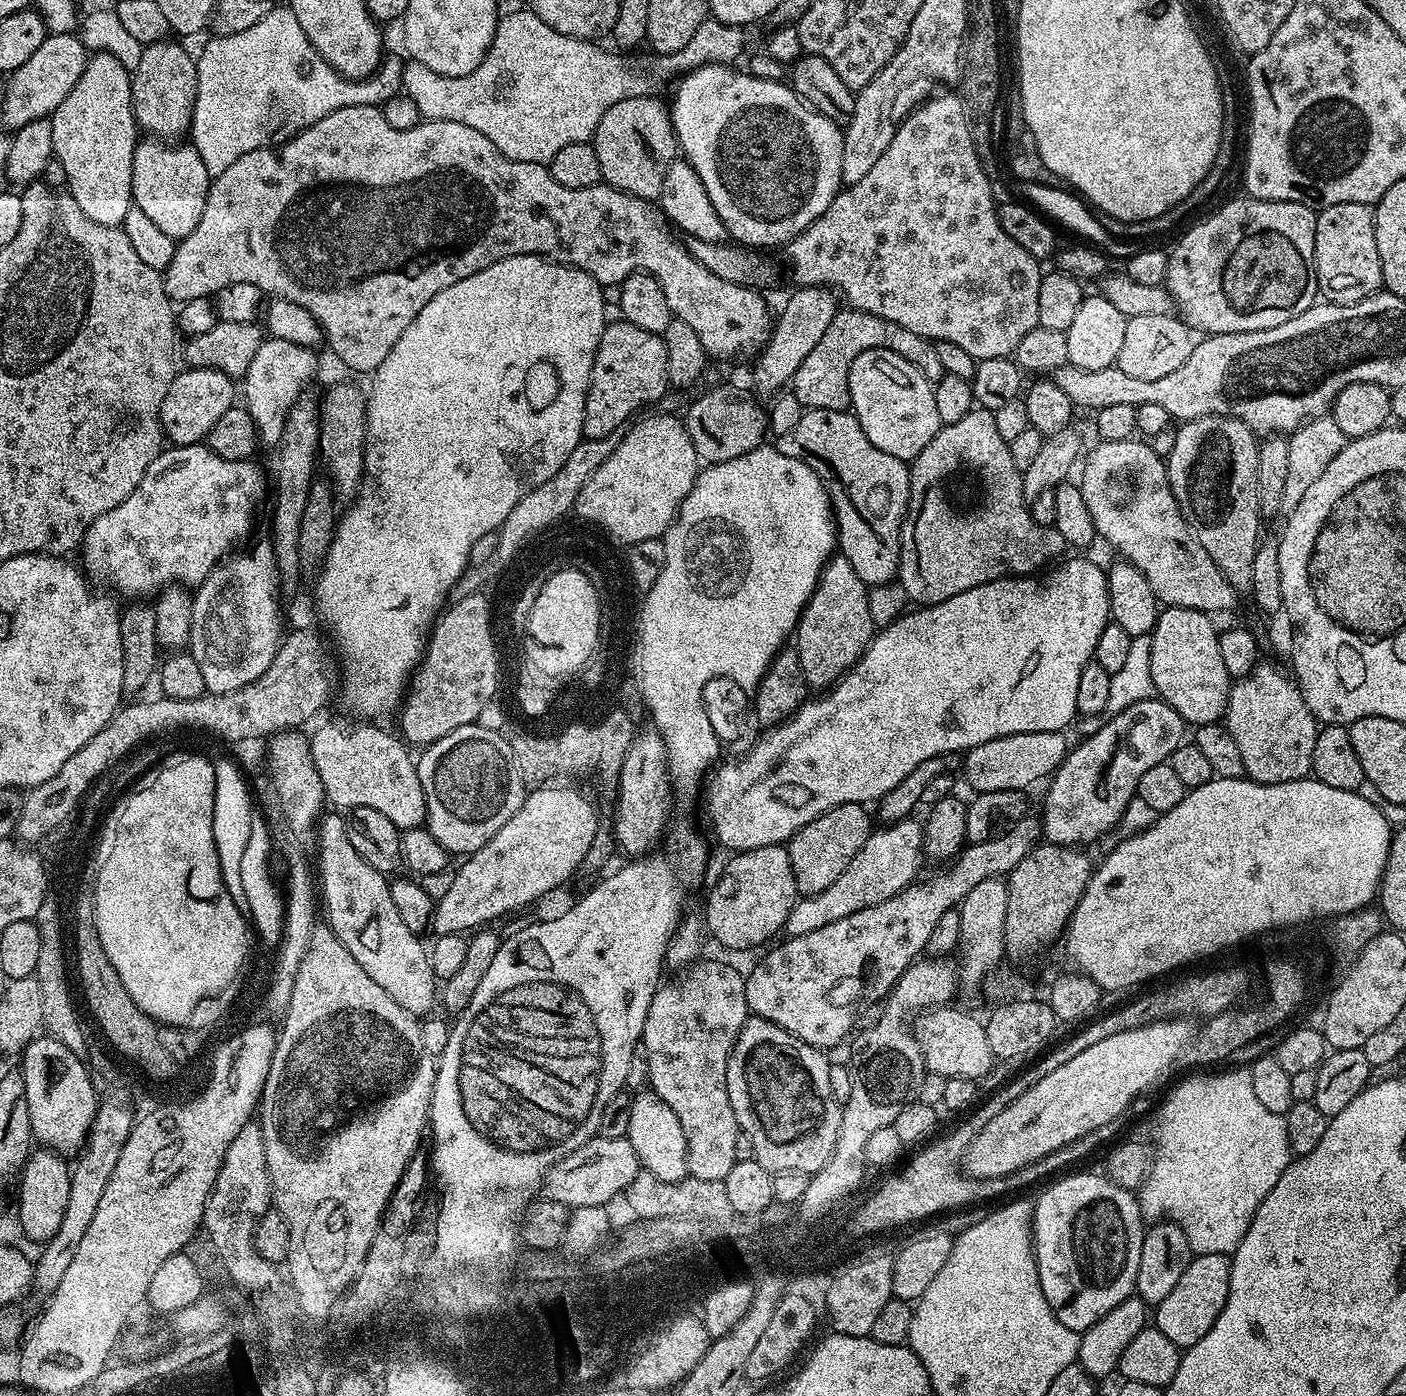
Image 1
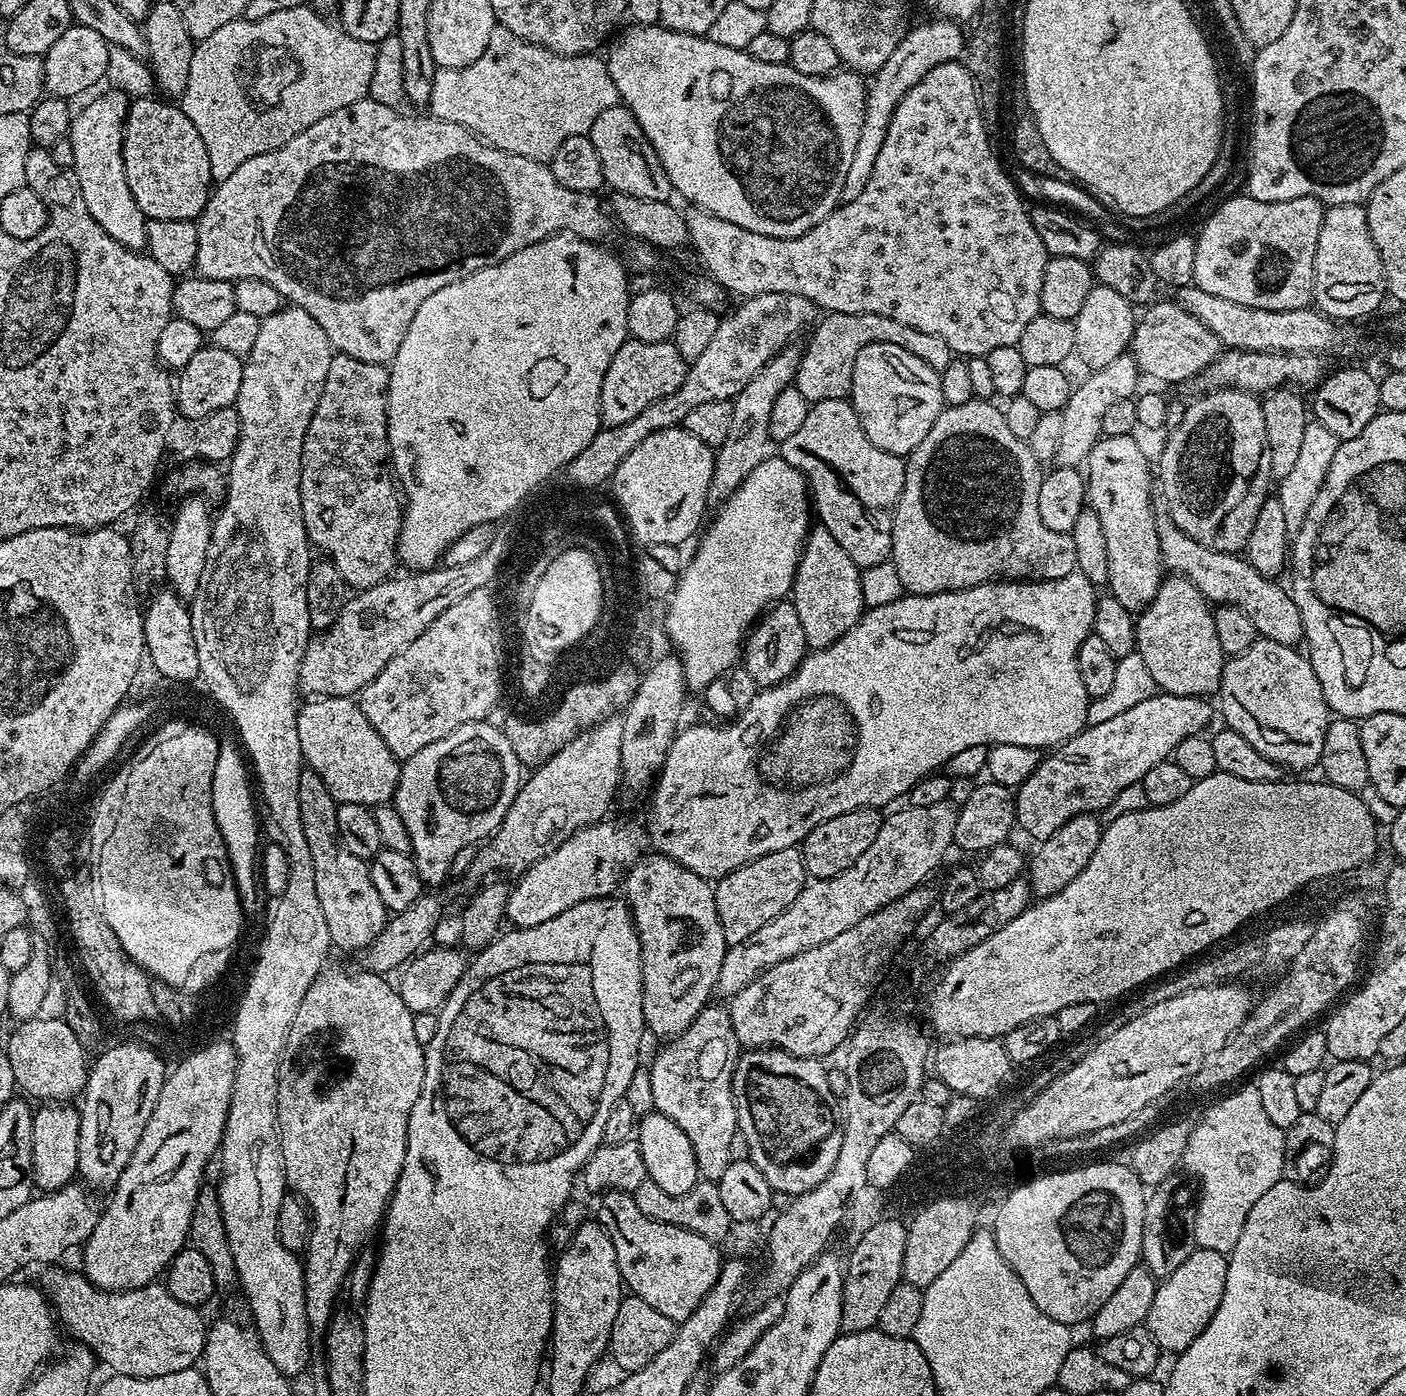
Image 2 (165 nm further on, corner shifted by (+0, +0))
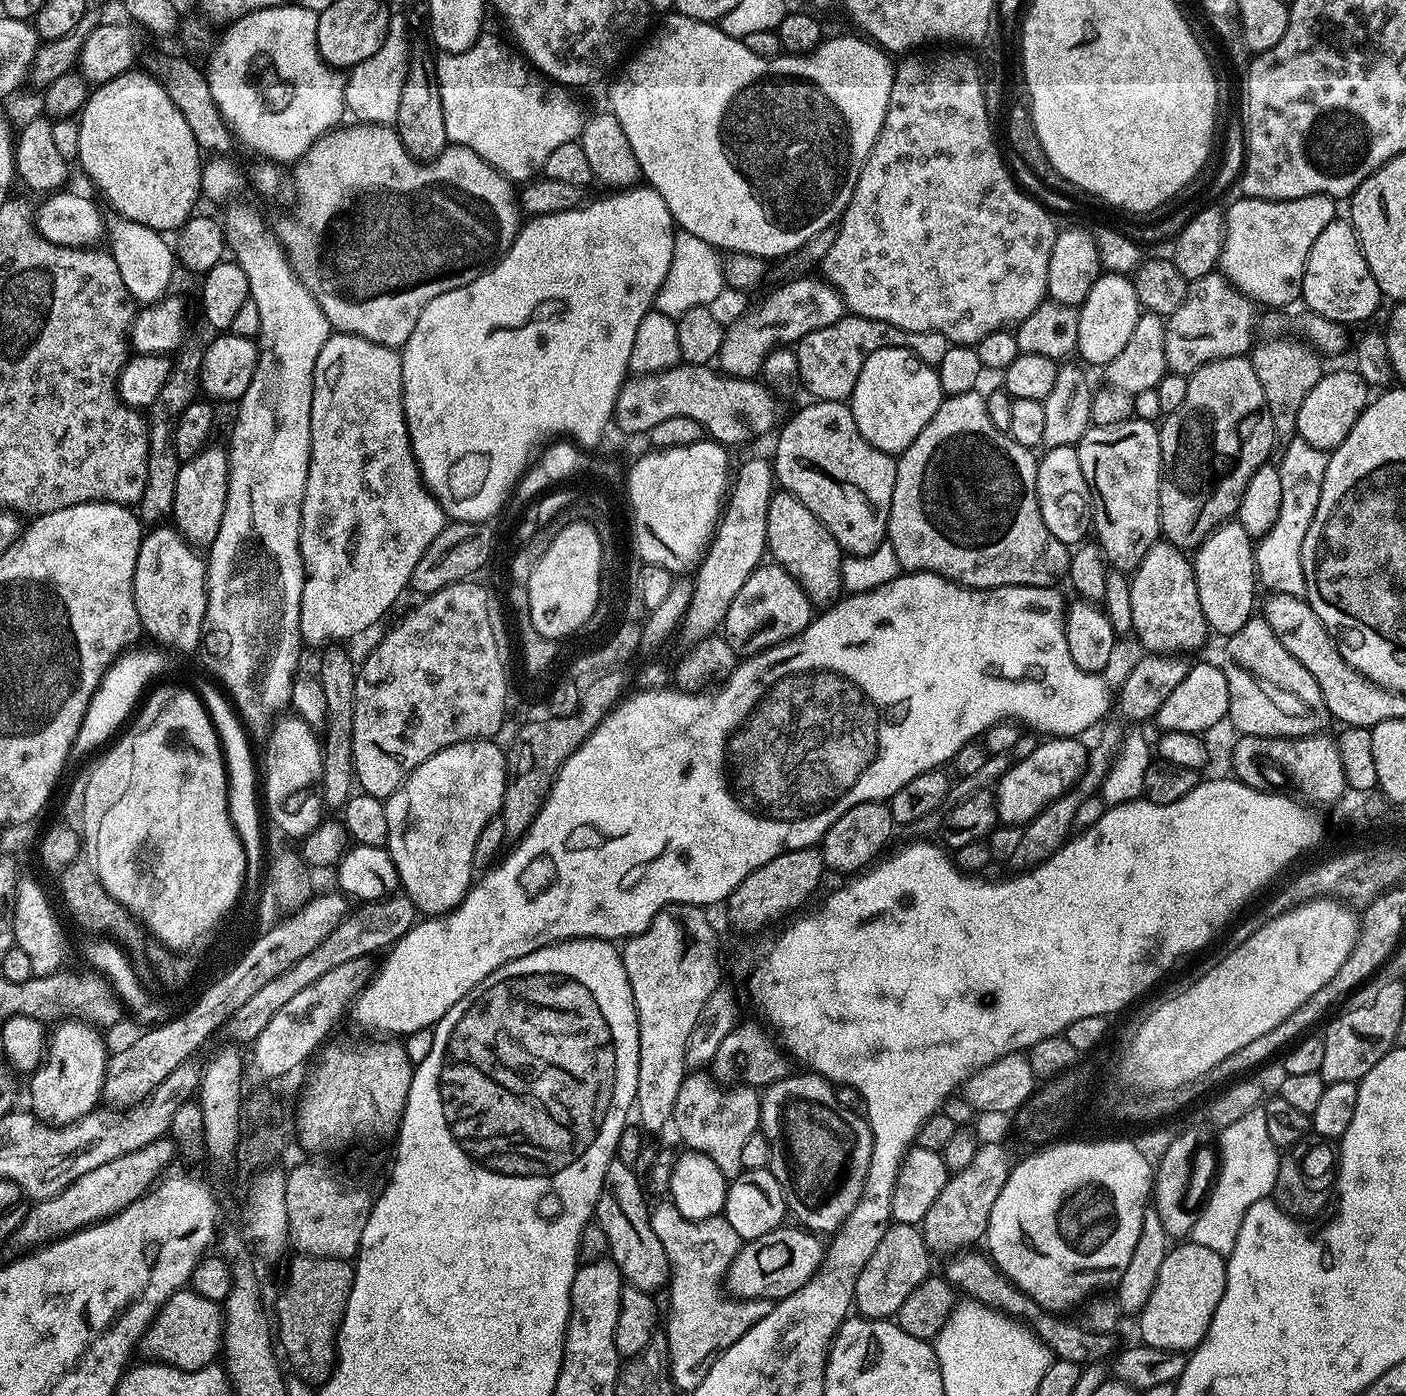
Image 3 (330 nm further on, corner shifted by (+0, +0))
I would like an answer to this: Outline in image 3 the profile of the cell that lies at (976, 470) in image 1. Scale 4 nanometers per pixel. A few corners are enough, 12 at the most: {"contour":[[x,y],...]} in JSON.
{"contour":[[979,391],[896,460],[905,573],[1051,588],[1033,449]]}

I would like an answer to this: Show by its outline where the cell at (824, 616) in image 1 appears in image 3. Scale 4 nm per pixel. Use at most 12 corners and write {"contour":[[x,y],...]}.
{"contour":[[783,490],[766,518],[771,559],[813,605],[841,595],[842,550]]}

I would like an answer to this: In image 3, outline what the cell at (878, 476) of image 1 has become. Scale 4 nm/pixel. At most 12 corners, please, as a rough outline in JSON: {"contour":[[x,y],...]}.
{"contour":[[847,403],[779,429],[774,480],[849,556],[885,543],[896,460]]}

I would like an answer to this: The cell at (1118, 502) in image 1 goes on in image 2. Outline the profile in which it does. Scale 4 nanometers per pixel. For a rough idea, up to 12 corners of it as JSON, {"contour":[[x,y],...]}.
{"contour":[[1156,516],[1160,558],[1216,606],[1242,610],[1261,637],[1296,646],[1302,614],[1247,559]]}

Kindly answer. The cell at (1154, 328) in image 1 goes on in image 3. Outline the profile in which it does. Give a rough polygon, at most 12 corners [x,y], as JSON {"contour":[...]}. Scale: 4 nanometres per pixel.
{"contour":[[1219,271],[1191,281],[1164,326],[1189,377],[1254,344],[1253,301]]}

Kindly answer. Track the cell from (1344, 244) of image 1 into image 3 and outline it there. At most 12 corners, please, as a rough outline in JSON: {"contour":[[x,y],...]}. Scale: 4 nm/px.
{"contour":[[1347,219],[1318,234],[1307,311],[1353,326],[1382,301]]}

